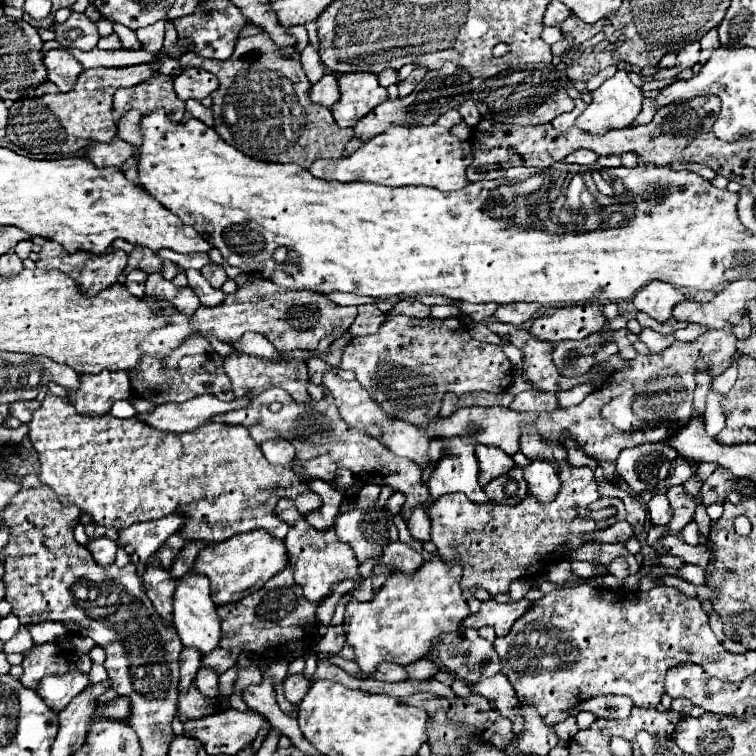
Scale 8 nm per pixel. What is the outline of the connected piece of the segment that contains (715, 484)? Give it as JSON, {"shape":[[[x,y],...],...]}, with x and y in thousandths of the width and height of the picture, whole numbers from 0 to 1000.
{"shape":[[[950,618],[934,636],[929,644],[929,663],[931,668],[942,668],[942,665],[955,665],[960,660],[960,649],[971,647],[971,649],[987,649],[995,652],[995,639],[989,634],[979,634],[979,636],[966,636],[963,634],[963,623],[958,618]]]}

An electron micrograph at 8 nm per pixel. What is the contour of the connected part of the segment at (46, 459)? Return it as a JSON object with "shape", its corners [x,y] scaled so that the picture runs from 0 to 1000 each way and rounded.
{"shape":[[[61,520],[58,530],[56,530],[56,538],[50,544],[45,544],[45,552],[42,557],[37,560],[40,565],[40,573],[37,578],[42,581],[42,589],[45,594],[50,597],[53,602],[53,636],[58,642],[63,642],[74,655],[77,660],[82,663],[82,668],[101,668],[106,671],[108,679],[119,681],[122,689],[127,694],[135,694],[135,697],[151,697],[151,700],[164,700],[164,697],[172,697],[175,692],[183,692],[183,689],[201,689],[201,687],[212,687],[212,684],[220,684],[225,679],[235,679],[235,681],[243,681],[246,684],[246,692],[241,697],[241,702],[235,702],[241,708],[241,713],[246,716],[272,716],[272,718],[286,718],[286,716],[299,716],[315,705],[328,705],[328,702],[336,702],[336,700],[352,700],[360,710],[365,713],[377,713],[381,704],[381,694],[374,689],[370,689],[362,679],[362,671],[368,665],[368,660],[378,657],[378,660],[386,660],[392,663],[397,655],[402,652],[410,652],[410,644],[407,639],[399,636],[397,628],[392,628],[384,618],[373,618],[373,615],[360,615],[352,610],[352,604],[347,602],[344,591],[331,581],[325,565],[317,565],[317,562],[294,562],[294,560],[272,560],[267,565],[259,565],[257,570],[249,570],[249,573],[220,573],[220,570],[209,570],[204,565],[196,565],[193,560],[183,557],[183,554],[153,554],[148,549],[135,549],[135,552],[114,552],[114,549],[103,549],[98,544],[98,538],[93,536],[90,528],[85,525],[74,525],[69,520]]]}

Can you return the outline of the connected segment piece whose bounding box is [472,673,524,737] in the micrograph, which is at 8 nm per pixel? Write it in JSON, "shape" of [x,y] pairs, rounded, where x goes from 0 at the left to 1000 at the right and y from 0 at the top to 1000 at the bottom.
{"shape":[[[659,890],[653,896],[646,896],[643,901],[635,901],[624,906],[624,914],[643,922],[659,943],[664,943],[669,951],[677,954],[677,967],[685,975],[693,967],[690,956],[690,940],[685,940],[685,922],[680,917],[680,909],[669,898],[669,893]]]}

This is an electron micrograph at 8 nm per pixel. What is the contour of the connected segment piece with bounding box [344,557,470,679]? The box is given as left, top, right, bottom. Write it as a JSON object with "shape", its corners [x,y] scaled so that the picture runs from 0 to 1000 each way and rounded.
{"shape":[[[574,737],[569,745],[561,745],[548,761],[534,761],[526,755],[519,758],[511,774],[495,787],[492,795],[487,798],[463,795],[458,800],[458,816],[455,816],[458,853],[468,858],[468,866],[471,866],[468,874],[476,885],[476,896],[479,898],[492,896],[492,890],[508,874],[519,874],[526,880],[550,877],[569,866],[571,845],[577,845],[582,837],[603,835],[611,827],[611,819],[622,813],[622,806],[611,790],[608,766],[611,766],[611,750],[606,745],[587,745],[582,737]]]}

